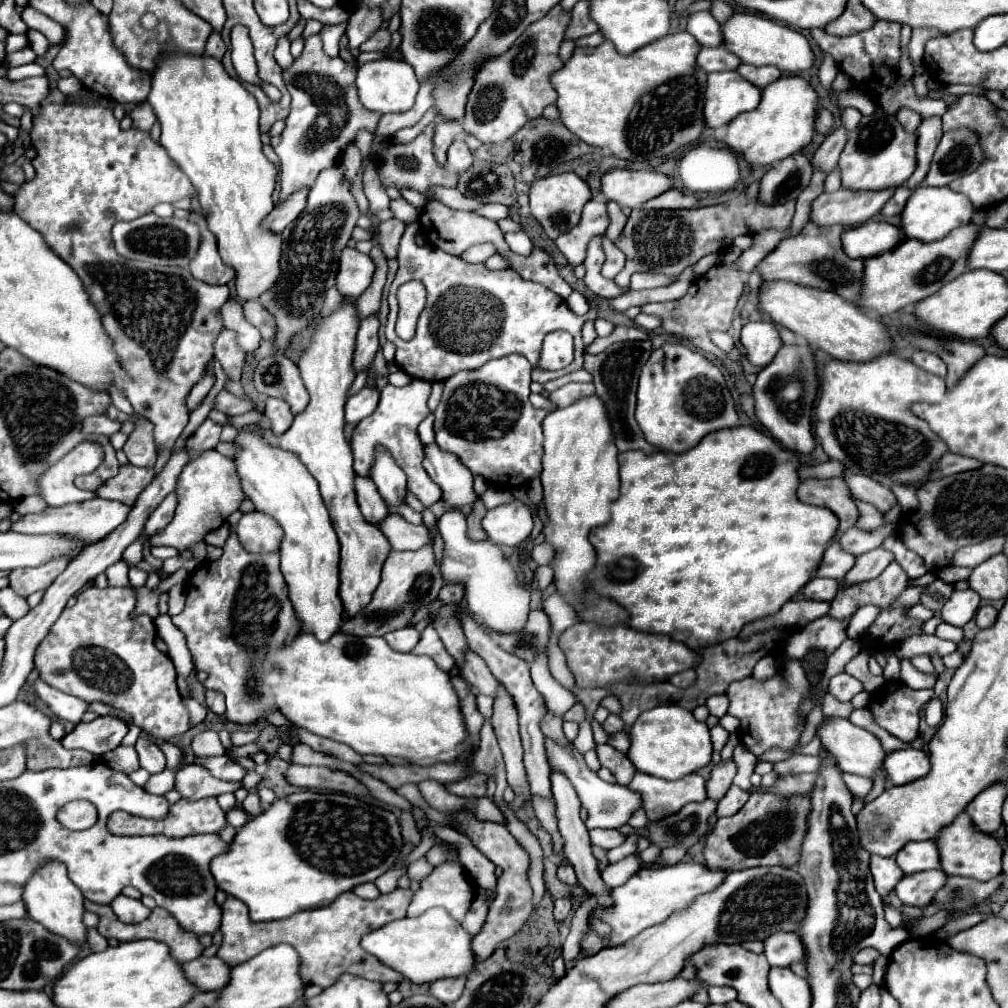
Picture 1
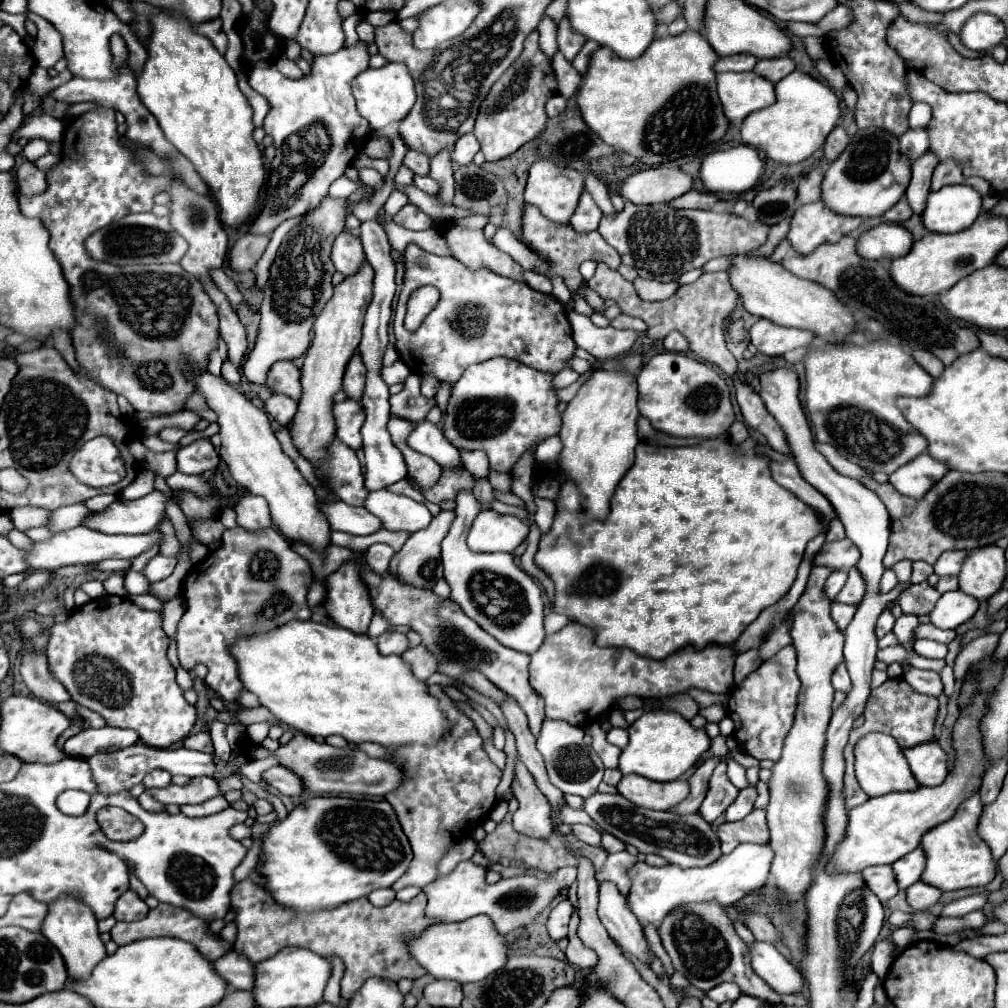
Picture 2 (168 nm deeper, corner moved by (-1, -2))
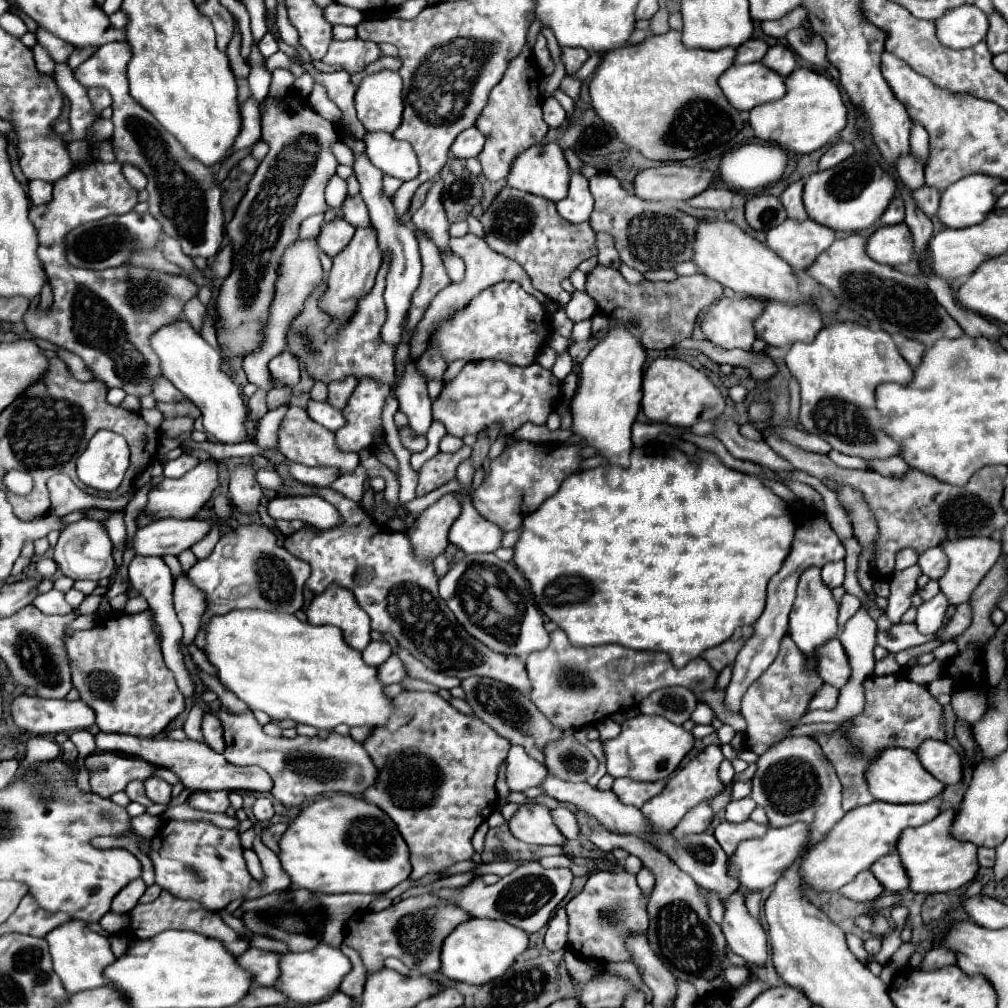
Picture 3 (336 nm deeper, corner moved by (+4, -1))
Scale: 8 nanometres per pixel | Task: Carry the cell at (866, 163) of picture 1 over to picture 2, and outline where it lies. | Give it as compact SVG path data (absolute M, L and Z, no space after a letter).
M858 129L846 151L824 171L820 199L824 207L838 215L860 219L880 217L904 195L910 175L910 161L900 155L894 135L880 129Z

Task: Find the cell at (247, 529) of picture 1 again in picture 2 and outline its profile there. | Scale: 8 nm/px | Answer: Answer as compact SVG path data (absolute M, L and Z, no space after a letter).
M244 493L238 499L234 511L238 517L238 525L244 527L246 531L258 531L258 529L266 529L272 525L270 509L268 509L268 503L264 497Z

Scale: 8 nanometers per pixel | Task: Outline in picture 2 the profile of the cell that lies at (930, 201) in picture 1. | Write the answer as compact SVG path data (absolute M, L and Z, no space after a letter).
M948 185L930 193L922 221L936 233L968 229L982 211L982 195L970 185Z

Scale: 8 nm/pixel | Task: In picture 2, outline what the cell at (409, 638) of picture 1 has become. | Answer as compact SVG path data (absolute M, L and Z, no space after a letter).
M382 633L376 643L382 655L402 655L408 649L408 639L402 633Z

